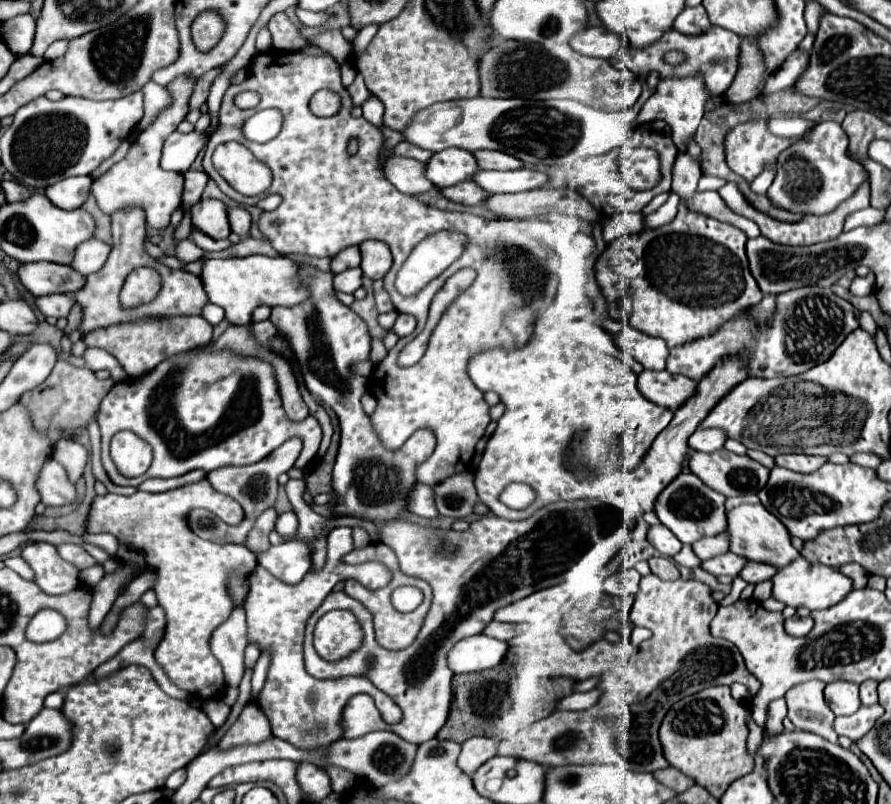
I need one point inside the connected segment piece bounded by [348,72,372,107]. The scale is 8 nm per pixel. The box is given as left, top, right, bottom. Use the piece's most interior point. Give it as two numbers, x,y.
358,92

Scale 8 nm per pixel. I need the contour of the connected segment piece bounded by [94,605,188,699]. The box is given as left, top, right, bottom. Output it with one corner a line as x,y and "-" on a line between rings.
158,605
154,609
148,611
148,623
146,623
146,629
142,633
142,637
138,637
136,641
132,641
132,645
126,645
116,657
112,657
110,661
102,663
96,671
94,671
94,677
98,679
104,679
108,675
112,675
114,671
122,669
122,667
128,667
128,665
146,665
154,679
158,681
158,685
162,687
164,693
168,693
170,697
176,697
176,699
188,699
188,693
178,689
168,677
166,673
162,671
162,667
156,663
154,659
154,651
158,647
158,643
162,641
164,637
164,627
166,627
166,613
164,609

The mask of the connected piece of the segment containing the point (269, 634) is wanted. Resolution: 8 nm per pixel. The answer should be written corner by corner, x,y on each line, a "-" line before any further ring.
336,527
328,535
328,559
326,559
326,565
324,565
324,569
320,573
314,573
314,571
306,573
306,577
298,585
282,585
276,577
266,573
266,569
262,569
260,565
250,575
250,593
248,593
248,599
246,599
246,605
244,605
246,619
248,619
248,641
258,641
260,649
274,649
274,657
270,661
268,677
266,677
266,683
264,683
262,691
258,693
256,703
262,709
262,713
270,719
272,735
290,741
292,745
298,745
302,749
314,749
314,745
330,745
330,743
334,743
334,739
342,737
342,729
340,729
342,709
344,709
346,701
356,693
372,695
375,705
386,723
398,723
402,719
402,713
400,713
398,705
394,705
394,701
390,701
390,697
386,693
382,693
380,689
376,689
366,677
342,677
342,679
320,681
320,679
310,677
306,673
306,669
304,669
302,637
304,637
306,621
308,621
310,613
314,613
314,609
318,609
322,599
332,591
332,587
338,581
356,579
356,581
363,583
365,587
376,590
386,586
390,582
390,577
392,577
390,571
380,563
373,562
373,566
346,565
346,563
342,563
342,555
350,553
352,549
354,549
354,545
352,545
352,529
350,527

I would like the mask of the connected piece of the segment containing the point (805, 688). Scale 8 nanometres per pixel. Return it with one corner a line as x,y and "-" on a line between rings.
804,681
788,689
788,717
796,725
796,729
810,731
814,735
824,737
826,741
836,743
838,733
834,731
834,713
824,701
824,683
822,681

